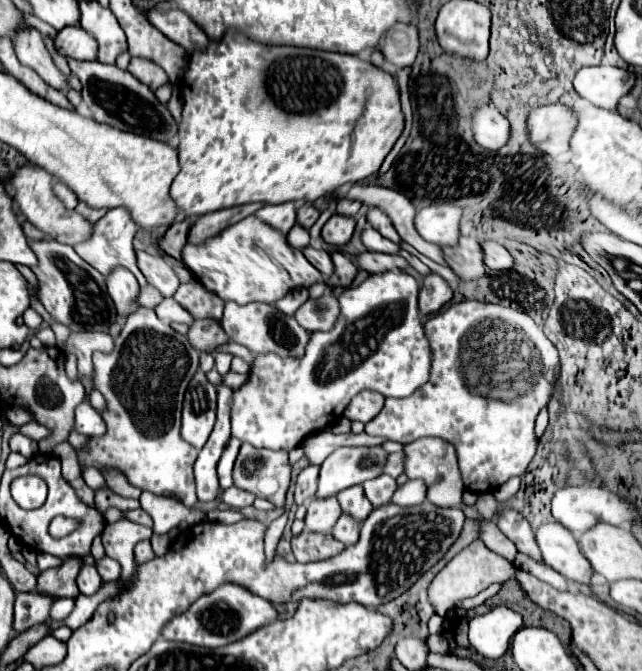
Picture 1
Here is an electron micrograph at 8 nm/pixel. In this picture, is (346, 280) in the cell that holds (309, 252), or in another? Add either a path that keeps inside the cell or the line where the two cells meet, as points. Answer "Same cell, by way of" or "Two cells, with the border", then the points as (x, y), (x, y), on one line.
Two cells, with the border (326, 282), (334, 273), (334, 263), (331, 257), (331, 252)

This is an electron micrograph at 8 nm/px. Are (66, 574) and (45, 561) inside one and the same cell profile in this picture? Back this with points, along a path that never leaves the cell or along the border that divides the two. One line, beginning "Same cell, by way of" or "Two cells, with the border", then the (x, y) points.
Two cells, with the border (40, 572), (44, 572), (44, 570), (49, 570), (52, 568), (57, 568), (58, 566), (62, 566), (62, 564), (64, 563), (63, 559)

